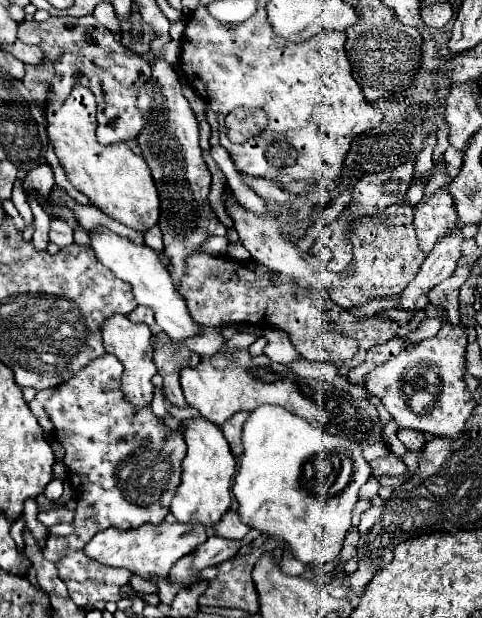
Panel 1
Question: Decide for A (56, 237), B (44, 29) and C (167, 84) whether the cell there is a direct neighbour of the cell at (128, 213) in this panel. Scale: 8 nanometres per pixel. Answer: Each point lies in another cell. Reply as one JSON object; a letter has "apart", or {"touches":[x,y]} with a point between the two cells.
{"A":"apart","B":{"touches":[95,114]},"C":{"touches":[154,182]}}

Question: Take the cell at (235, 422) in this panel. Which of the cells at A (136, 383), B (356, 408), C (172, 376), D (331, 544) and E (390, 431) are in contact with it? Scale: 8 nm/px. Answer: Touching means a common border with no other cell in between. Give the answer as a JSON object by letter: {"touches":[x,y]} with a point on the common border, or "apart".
{"A":"apart","B":{"touches":[233,416]},"C":"apart","D":{"touches":[241,434]},"E":"apart"}

